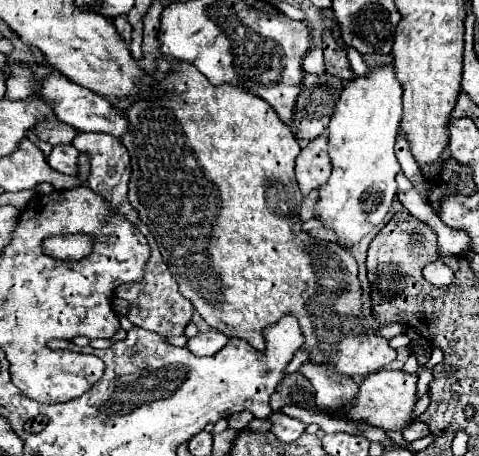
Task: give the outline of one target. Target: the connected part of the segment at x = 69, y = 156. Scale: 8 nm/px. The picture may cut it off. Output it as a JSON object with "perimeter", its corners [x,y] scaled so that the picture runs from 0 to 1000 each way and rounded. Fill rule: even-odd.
{"perimeter":[[[150,316],[113,320],[109,333],[100,338],[100,364],[129,382],[146,382],[146,386],[163,382],[163,329]]]}

